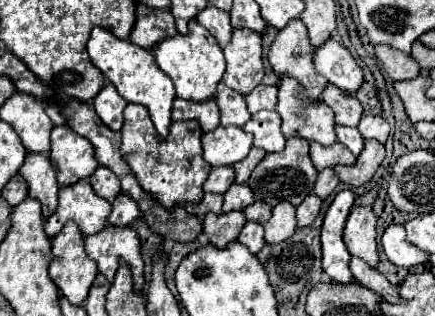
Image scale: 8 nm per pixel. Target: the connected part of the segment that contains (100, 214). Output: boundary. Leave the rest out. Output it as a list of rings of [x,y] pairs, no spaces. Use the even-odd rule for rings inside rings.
[[[79,179],[73,185],[59,189],[59,205],[45,219],[45,233],[53,237],[61,231],[65,221],[75,221],[83,235],[91,235],[101,231],[107,225],[107,215],[111,211],[111,203],[107,199],[99,199],[87,179]]]

